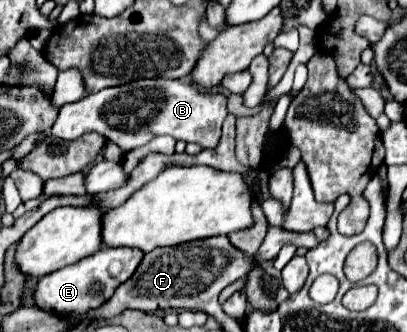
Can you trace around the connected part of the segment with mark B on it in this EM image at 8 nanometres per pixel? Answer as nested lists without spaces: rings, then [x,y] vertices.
[[[134,80],[64,104],[52,126],[52,136],[76,140],[84,134],[98,132],[126,152],[162,134],[184,142],[196,142],[202,148],[216,148],[224,116],[228,114],[226,100],[228,98],[220,92],[200,92],[196,84],[188,80]]]

